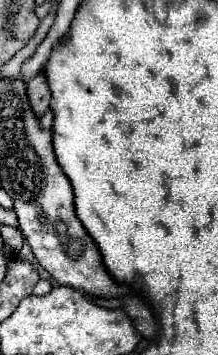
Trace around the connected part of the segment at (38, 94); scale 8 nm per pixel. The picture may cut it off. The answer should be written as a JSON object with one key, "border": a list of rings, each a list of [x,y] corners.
{"border":[[[38,72],[28,84],[28,102],[30,102],[30,108],[36,114],[36,118],[42,118],[42,114],[48,110],[50,90],[48,90],[48,84],[46,84],[46,78],[42,72]]]}

